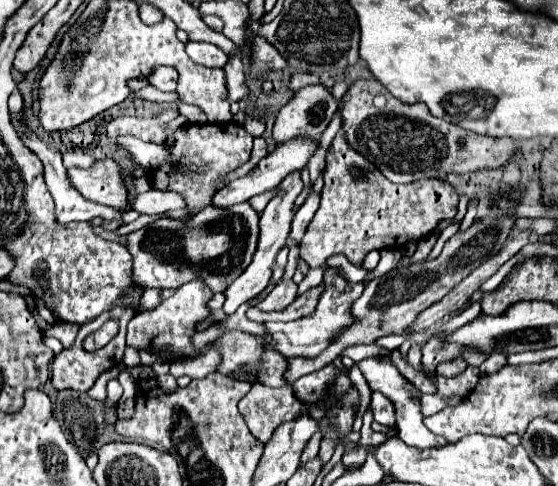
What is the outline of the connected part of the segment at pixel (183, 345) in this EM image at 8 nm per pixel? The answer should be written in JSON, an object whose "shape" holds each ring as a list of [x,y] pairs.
{"shape":[[[195,278],[187,284],[183,284],[181,288],[175,290],[175,294],[167,300],[163,300],[157,308],[149,310],[149,312],[141,312],[135,314],[135,318],[129,322],[127,328],[127,344],[139,350],[151,348],[151,350],[181,350],[181,352],[191,352],[191,344],[189,344],[189,336],[193,336],[195,324],[203,318],[209,316],[209,308],[207,302],[213,296],[213,292],[209,290],[209,286],[203,282],[203,278]]]}

